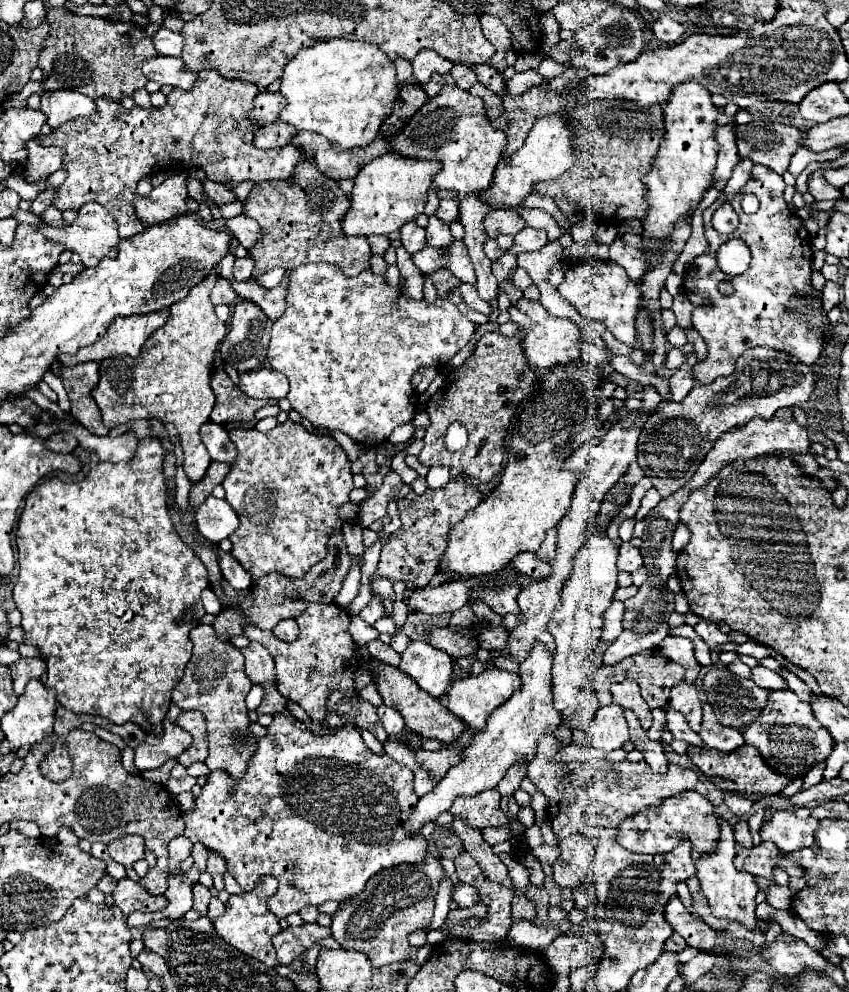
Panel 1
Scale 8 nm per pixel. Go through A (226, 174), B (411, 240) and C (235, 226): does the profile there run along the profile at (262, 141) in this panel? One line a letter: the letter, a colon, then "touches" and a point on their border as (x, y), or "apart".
A: touches (266, 148)
B: apart
C: apart

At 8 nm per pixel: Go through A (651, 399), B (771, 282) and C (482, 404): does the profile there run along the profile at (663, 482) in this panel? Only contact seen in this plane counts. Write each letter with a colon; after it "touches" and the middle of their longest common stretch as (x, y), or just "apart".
A: touches (656, 408)
B: touches (739, 358)
C: apart

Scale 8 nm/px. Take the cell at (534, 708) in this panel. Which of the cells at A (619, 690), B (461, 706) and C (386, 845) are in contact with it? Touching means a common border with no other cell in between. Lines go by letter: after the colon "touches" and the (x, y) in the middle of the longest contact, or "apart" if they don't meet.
A: apart
B: touches (502, 704)
C: touches (408, 818)

